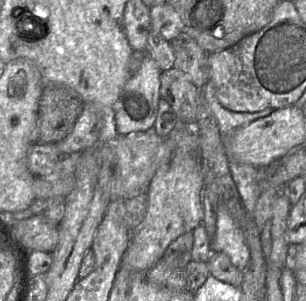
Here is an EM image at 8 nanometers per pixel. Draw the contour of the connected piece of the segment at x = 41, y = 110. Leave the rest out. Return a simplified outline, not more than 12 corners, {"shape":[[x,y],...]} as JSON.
{"shape":[[50,83],[38,105],[36,143],[59,144],[83,102]]}

